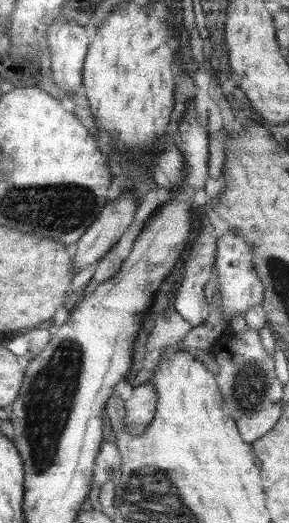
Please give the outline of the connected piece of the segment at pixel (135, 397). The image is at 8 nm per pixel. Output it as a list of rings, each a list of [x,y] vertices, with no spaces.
[[[152,383],[134,388],[132,396],[124,403],[124,428],[130,434],[140,435],[154,419],[157,403],[158,395]]]

